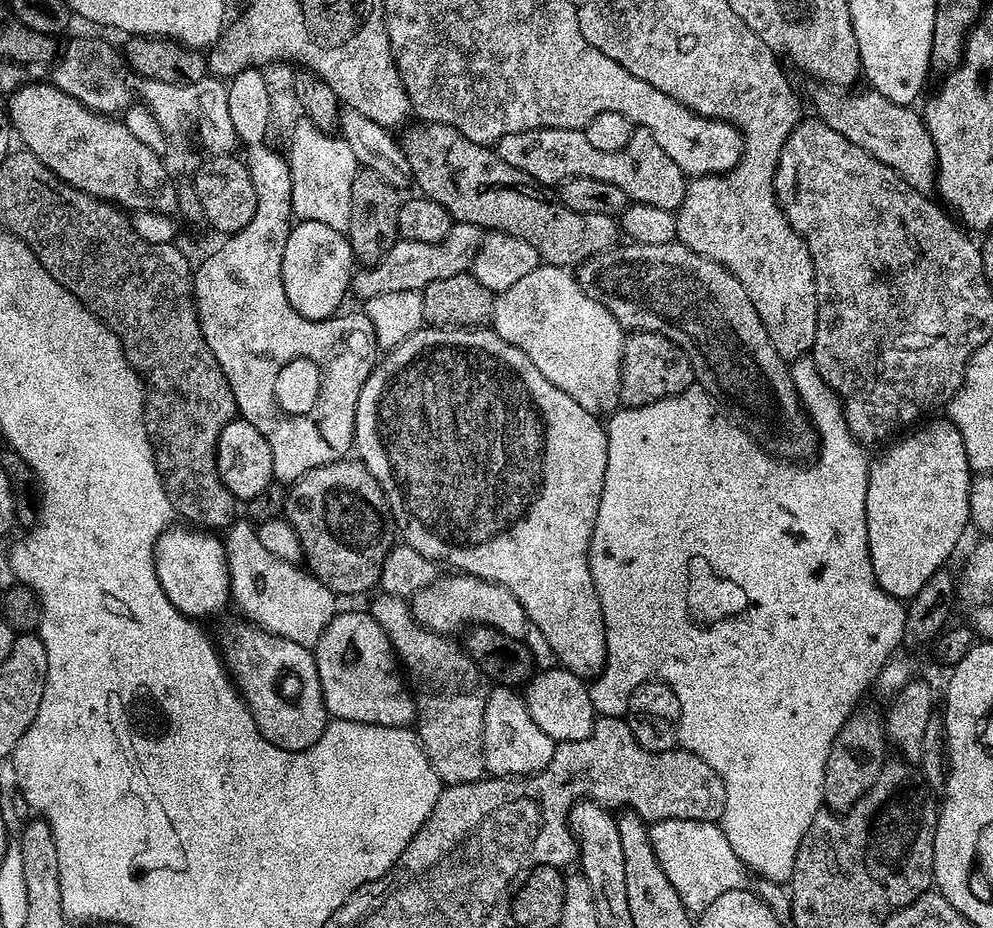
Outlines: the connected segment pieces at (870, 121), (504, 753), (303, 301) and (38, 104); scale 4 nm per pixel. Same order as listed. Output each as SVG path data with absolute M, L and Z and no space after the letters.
M868 86L862 88L861 92L856 92L857 90L825 91L828 93L816 104L817 110L820 111L819 119L826 126L830 126L830 130L838 130L842 138L854 142L854 146L862 146L862 150L878 158L878 162L890 166L890 170L897 172L914 190L925 194L931 193L934 188L934 153L932 139L921 113L915 107L899 105L898 102L884 98L882 94L873 91Z
M496 686L486 698L486 714L482 726L484 767L492 776L532 776L554 758L557 741L542 731L542 726L530 718L523 695L512 686Z
M300 220L293 223L288 231L286 246L282 250L282 286L286 290L286 298L290 306L302 318L307 320L330 320L341 311L340 303L344 295L349 295L354 275L354 257L347 235L339 228L327 225L326 222Z
M50 82L21 83L9 96L6 115L11 131L59 180L113 206L160 214L177 211L175 187L160 192L161 157L134 138L119 119L92 111Z

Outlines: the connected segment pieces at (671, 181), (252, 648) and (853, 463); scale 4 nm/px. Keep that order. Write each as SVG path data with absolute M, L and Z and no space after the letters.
M633 127L628 145L620 153L607 153L606 160L608 160L609 173L600 172L598 178L602 182L618 185L627 194L629 201L658 206L670 213L675 213L680 207L684 197L686 177L681 168L670 162L666 150L662 150L658 142L654 142L654 134L650 134L650 130Z
M248 622L232 624L218 636L218 648L227 667L236 691L250 710L261 736L265 736L274 746L287 752L301 752L312 745L313 740L322 738L324 727L330 723L330 717L324 705L322 686L316 669L316 657L309 649L298 642L290 642L281 636L273 636L259 626Z
M811 355L801 356L800 359L791 361L790 371L804 411L808 413L818 433L820 464L804 468L808 466L785 462L765 452L699 386L637 408L621 407L606 420L606 478L588 551L590 574L594 578L598 602L602 606L606 634L604 671L588 684L590 702L597 717L623 717L627 713L632 691L648 680L661 680L670 685L680 703L679 747L702 758L702 762L706 762L706 766L710 766L710 770L714 770L714 774L718 774L726 786L726 810L722 827L730 846L734 846L734 854L738 854L749 873L755 874L759 879L781 882L791 881L798 846L810 822L824 804L824 771L834 738L840 733L844 721L859 705L856 703L859 702L860 695L867 688L873 687L881 666L892 659L899 649L896 647L900 643L903 645L906 640L905 605L880 589L870 566L866 534L866 482L870 456L864 453L867 451L852 437L848 423L844 420L840 397L820 376L815 359Z

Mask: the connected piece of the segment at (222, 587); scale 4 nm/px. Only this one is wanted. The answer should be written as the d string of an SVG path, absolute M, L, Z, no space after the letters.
M169 526L156 539L156 577L172 605L183 616L197 622L207 621L207 616L216 616L227 604L230 604L230 565L226 559L226 548L215 540L215 535L204 530L193 530L191 527L176 528Z

